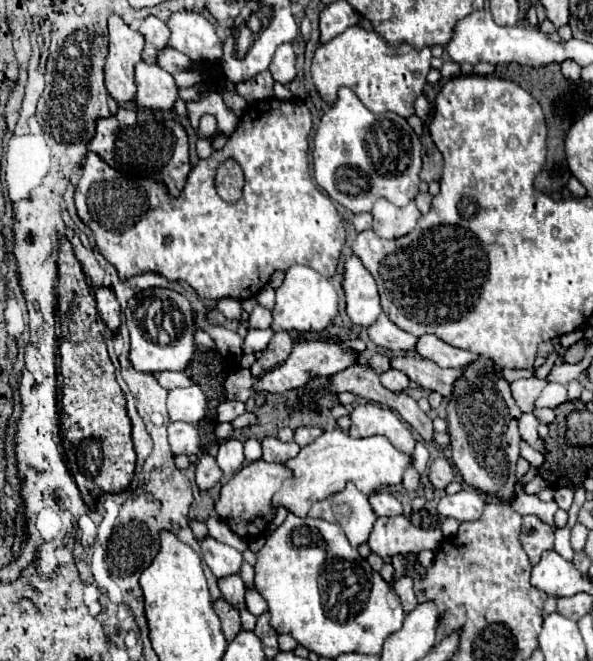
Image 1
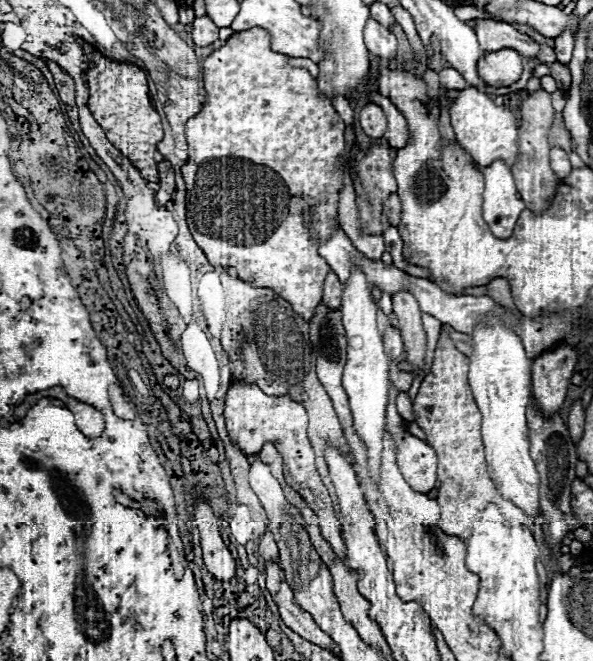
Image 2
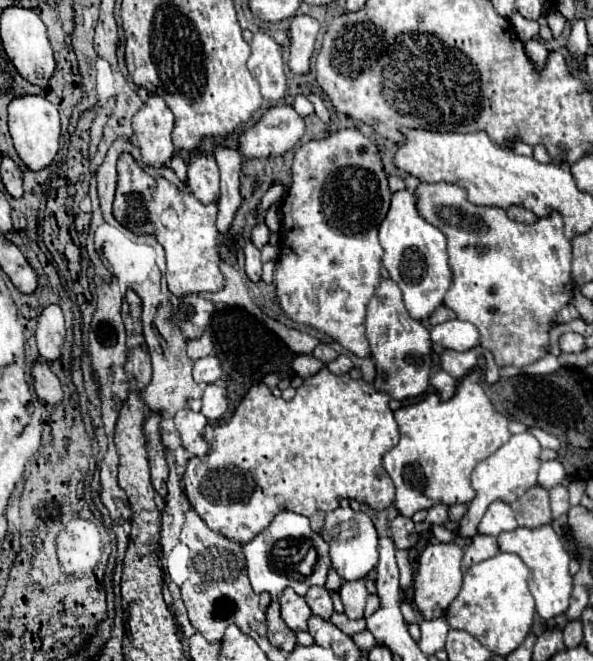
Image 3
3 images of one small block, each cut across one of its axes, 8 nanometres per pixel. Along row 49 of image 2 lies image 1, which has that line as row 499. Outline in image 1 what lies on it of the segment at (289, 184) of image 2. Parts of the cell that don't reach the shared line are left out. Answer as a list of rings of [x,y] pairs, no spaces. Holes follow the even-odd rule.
[[[264,460],[250,462],[238,474],[234,474],[234,478],[228,484],[222,486],[220,500],[216,502],[218,516],[242,538],[254,538],[254,536],[262,534],[262,530],[266,530],[268,522],[276,514],[276,510],[270,504],[272,496],[276,494],[278,484],[288,476],[290,476],[290,472],[282,464],[268,464]],[[254,524],[256,524],[256,528],[254,528]]]

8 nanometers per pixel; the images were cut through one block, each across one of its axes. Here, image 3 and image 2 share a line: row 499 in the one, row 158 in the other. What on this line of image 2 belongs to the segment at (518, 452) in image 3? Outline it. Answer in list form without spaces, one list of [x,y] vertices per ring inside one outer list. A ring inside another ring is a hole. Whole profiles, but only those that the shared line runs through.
[[[464,88],[458,92],[452,108],[450,122],[456,132],[458,144],[476,160],[478,166],[492,164],[494,160],[506,160],[506,166],[512,168],[518,158],[518,132],[516,132],[516,116],[506,106],[498,106],[490,96],[478,92],[476,88]]]

